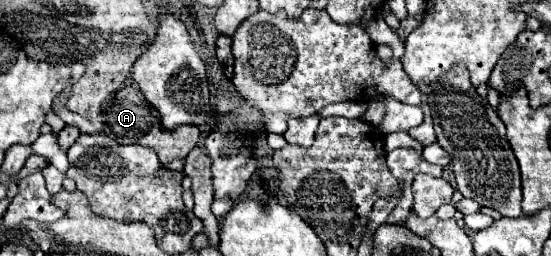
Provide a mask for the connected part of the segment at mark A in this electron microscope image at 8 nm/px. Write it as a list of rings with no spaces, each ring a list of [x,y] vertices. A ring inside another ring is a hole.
[[[124,86],[122,90],[118,90],[114,94],[110,104],[102,112],[102,120],[104,120],[106,136],[112,136],[112,140],[116,140],[118,144],[148,146],[158,154],[158,160],[162,164],[168,164],[176,158],[186,158],[188,152],[198,144],[198,138],[200,138],[200,130],[196,126],[180,126],[174,132],[166,130],[162,126],[162,120],[160,120],[160,114],[156,112],[156,108],[152,108],[152,104],[146,102],[144,94],[134,86]]]

